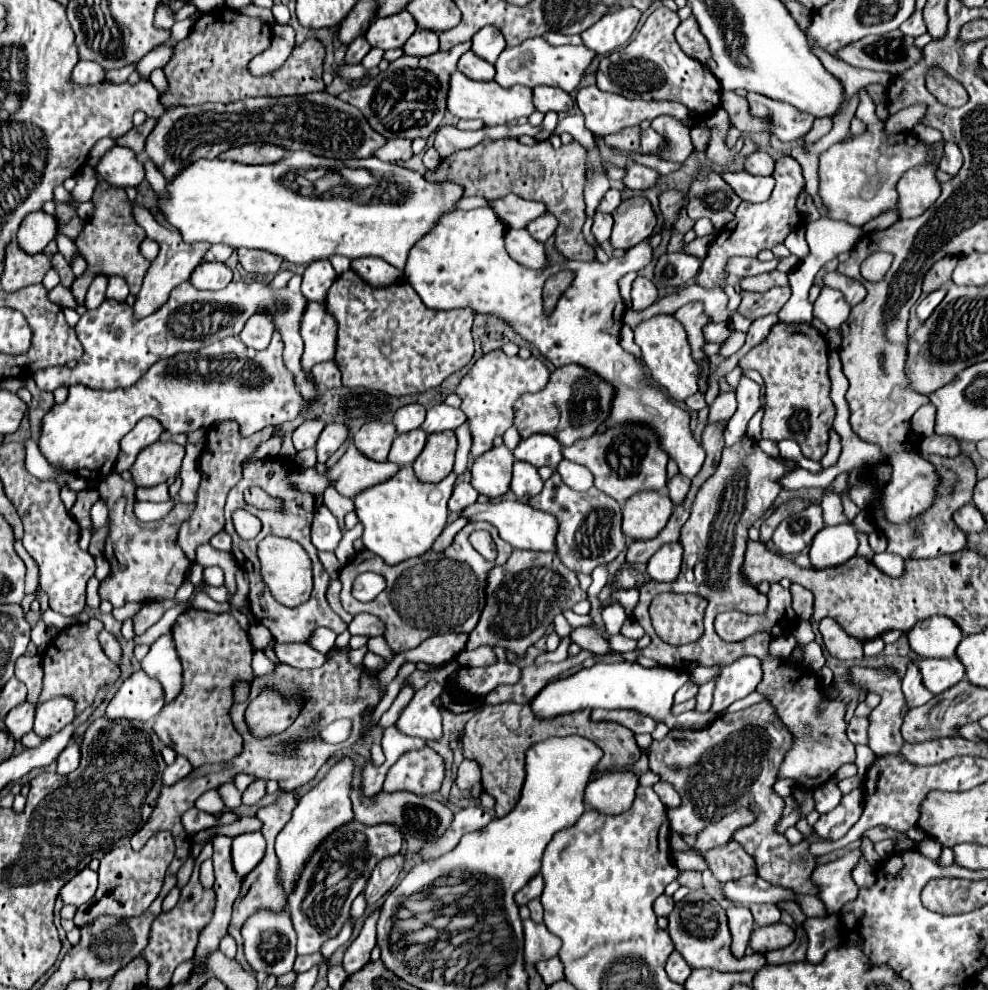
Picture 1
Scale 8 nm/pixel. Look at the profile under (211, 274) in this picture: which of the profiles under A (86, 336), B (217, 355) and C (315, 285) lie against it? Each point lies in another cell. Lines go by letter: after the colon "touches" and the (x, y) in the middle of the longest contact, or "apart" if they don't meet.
A: touches (209, 289)
B: apart
C: apart

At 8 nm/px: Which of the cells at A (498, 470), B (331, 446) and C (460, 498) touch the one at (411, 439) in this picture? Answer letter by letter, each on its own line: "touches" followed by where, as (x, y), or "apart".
A: apart
B: apart
C: apart

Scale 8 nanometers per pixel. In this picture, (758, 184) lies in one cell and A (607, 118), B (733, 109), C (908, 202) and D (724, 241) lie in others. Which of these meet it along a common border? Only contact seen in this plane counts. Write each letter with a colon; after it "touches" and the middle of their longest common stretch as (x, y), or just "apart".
A: apart
B: apart
C: apart
D: touches (767, 198)

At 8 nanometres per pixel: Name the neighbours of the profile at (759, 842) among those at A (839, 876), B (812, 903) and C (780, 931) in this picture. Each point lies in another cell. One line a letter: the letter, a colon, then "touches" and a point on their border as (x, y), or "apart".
A: touches (812, 881)
B: touches (805, 893)
C: apart

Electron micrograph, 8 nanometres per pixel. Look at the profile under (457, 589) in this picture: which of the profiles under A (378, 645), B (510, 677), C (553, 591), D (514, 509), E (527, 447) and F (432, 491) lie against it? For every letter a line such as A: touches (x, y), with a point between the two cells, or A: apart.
A: touches (388, 645)
B: apart
C: touches (485, 586)
D: touches (496, 530)
E: apart
F: touches (396, 563)

